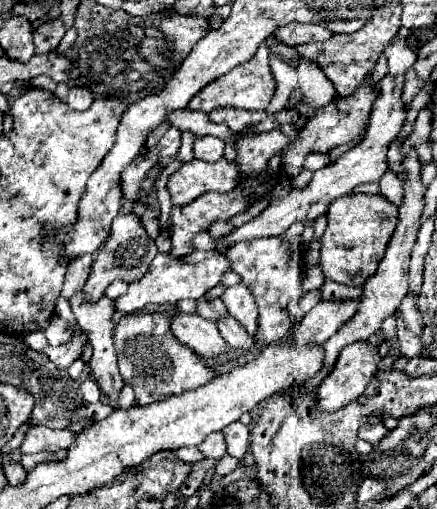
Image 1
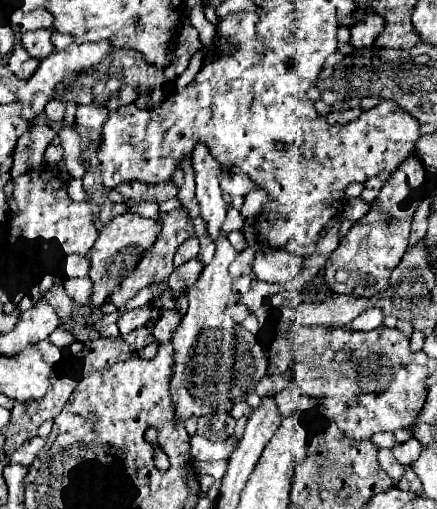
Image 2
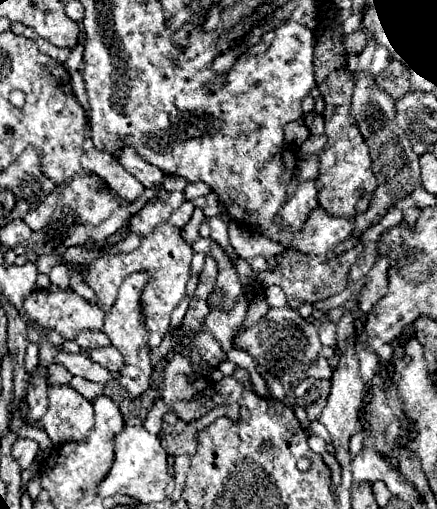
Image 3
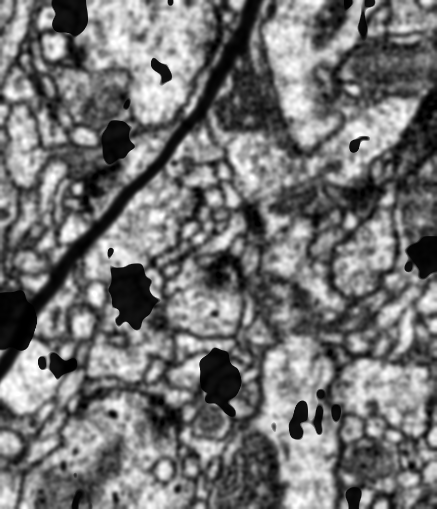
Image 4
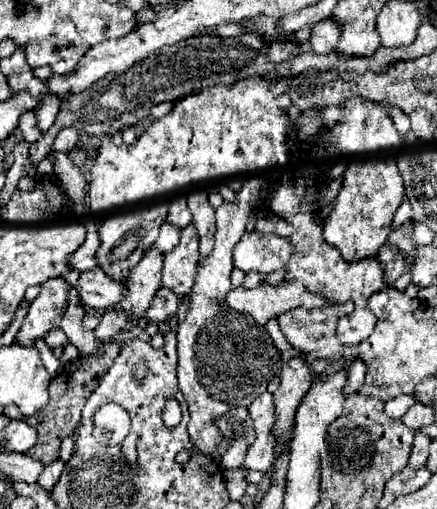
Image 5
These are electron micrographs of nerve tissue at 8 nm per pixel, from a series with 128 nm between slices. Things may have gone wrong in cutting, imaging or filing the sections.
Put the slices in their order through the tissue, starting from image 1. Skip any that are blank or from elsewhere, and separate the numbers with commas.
1, 5, 2, 3, 4

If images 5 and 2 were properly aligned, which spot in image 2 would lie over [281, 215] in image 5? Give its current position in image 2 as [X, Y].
[285, 236]

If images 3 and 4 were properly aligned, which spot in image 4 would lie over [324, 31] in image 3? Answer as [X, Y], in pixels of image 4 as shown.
[424, 124]

